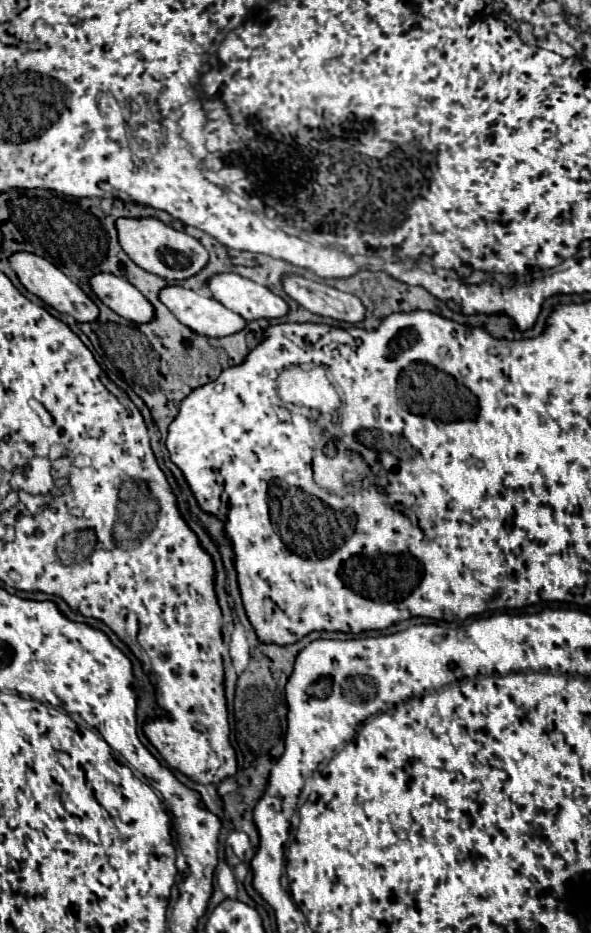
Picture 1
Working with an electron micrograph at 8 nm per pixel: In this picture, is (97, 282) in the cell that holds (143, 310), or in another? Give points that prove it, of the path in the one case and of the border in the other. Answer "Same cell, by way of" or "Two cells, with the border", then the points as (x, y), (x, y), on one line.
Same cell, by way of (122, 287)

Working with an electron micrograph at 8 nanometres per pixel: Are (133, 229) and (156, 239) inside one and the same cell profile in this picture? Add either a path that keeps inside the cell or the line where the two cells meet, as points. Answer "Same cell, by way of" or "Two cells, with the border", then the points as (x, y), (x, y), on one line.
Same cell, by way of (148, 235)

